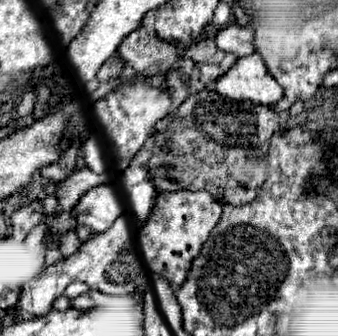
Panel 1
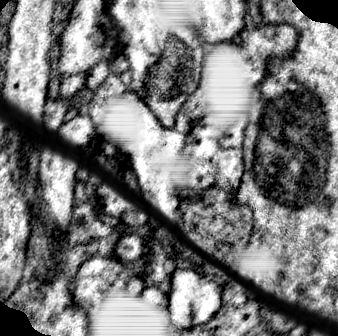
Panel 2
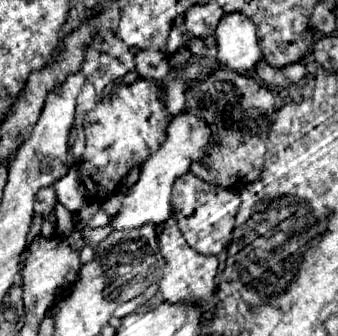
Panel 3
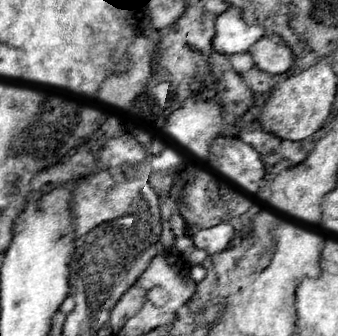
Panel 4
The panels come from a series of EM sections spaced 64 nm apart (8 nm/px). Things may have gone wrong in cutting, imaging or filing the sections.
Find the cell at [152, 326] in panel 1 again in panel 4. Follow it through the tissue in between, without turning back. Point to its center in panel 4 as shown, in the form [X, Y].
[114, 193]

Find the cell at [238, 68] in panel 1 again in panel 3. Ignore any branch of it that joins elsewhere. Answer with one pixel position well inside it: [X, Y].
[235, 37]

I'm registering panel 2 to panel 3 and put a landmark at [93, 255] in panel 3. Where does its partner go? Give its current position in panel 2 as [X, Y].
[125, 71]

